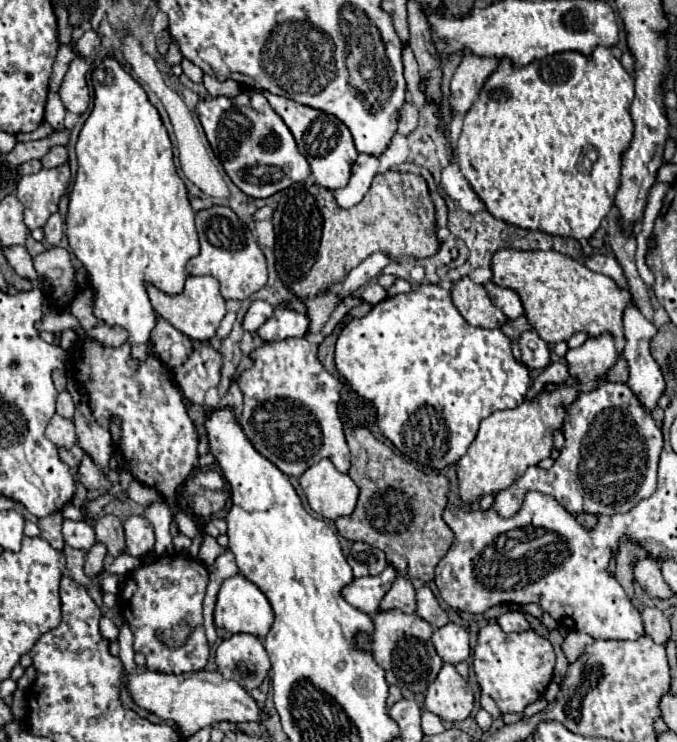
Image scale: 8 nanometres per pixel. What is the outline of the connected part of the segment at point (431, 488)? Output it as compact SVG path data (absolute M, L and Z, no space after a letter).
M366 427L346 429L346 443L350 447L348 475L358 485L360 497L358 497L358 505L352 515L336 519L338 533L350 541L364 541L372 547L382 549L386 553L388 563L392 563L398 573L430 583L434 579L434 569L438 561L448 553L454 541L452 529L442 519L442 511L446 509L446 497L448 497L448 487L450 487L448 479L440 473L426 475L418 471L412 463L402 459L400 453L396 453L390 445L378 441Z

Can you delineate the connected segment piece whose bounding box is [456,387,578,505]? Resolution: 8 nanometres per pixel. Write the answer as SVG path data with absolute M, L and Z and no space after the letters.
M560 387L552 393L540 391L532 401L518 405L510 411L494 411L480 423L474 443L468 447L466 455L456 465L458 475L458 497L462 503L478 503L484 495L496 495L508 489L516 479L520 479L526 467L538 465L542 459L550 457L552 451L552 431L562 427L564 405L576 399L578 391L574 387Z

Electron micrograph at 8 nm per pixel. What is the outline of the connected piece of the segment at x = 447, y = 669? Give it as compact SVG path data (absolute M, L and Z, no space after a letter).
M444 663L436 681L426 691L424 707L444 721L464 721L470 715L474 695L454 665Z

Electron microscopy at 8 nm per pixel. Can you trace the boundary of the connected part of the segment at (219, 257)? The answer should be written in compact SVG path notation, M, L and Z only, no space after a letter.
M214 205L196 213L196 231L200 237L200 255L186 263L188 275L212 275L220 281L224 299L248 299L266 285L266 259L250 229L238 215L224 205Z

